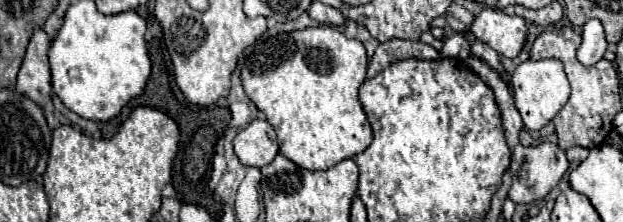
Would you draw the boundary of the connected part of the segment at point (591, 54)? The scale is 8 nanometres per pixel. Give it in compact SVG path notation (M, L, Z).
M589 19L583 25L583 41L577 49L577 61L585 67L595 65L597 61L601 61L605 49L607 49L607 41L605 41L605 33L603 33L603 25L597 19Z

